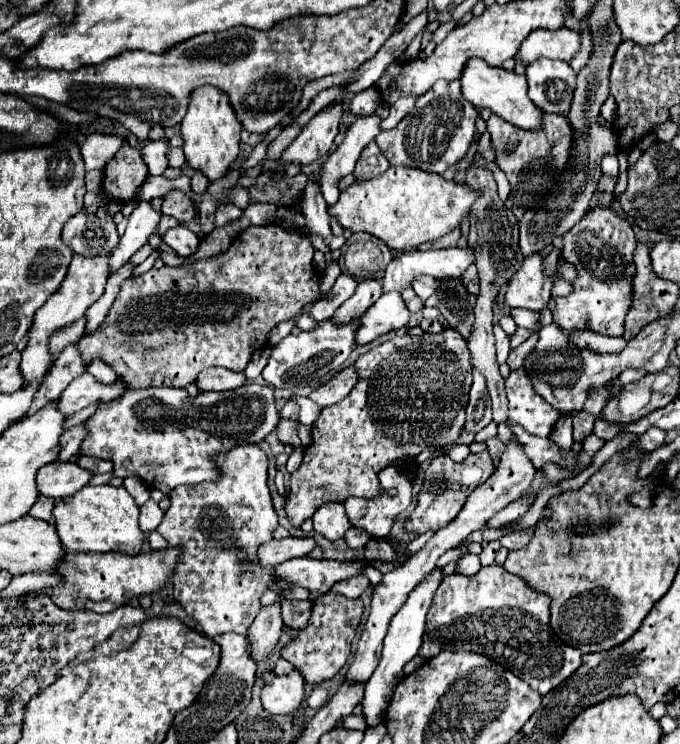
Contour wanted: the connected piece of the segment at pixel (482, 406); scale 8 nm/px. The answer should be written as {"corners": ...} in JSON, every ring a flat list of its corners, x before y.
{"corners":[[475,370,473,372,473,386,469,392,465,430,475,434,475,432,483,430,489,422,491,422,491,398,487,398,487,386,483,382,483,376]]}

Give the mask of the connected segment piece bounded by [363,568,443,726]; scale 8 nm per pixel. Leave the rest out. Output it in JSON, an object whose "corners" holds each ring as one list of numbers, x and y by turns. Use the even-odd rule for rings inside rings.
{"corners":[[433,568,419,586,415,586,415,590,409,594,407,602,403,604,403,608,391,618,387,636,385,636,385,646,383,646,383,656,381,662,375,670,375,674,369,678,367,686,365,686,365,698,363,698,363,716,367,720,367,726,377,726,383,722,385,710,387,710,387,702,391,700,391,694,395,690,395,686,401,682,403,678,403,666,417,654,419,646,421,646,421,638,425,632,425,614,431,606,433,594,439,588,443,580,443,568]]}

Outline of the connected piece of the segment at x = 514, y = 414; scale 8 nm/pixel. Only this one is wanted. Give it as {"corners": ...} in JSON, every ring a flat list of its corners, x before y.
{"corners":[[511,370,505,380,505,390,509,398,509,418,521,424,529,434,547,438,561,418,561,412,535,392,527,370]]}

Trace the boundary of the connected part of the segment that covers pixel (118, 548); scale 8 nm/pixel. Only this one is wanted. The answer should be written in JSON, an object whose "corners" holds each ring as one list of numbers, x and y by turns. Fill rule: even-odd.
{"corners":[[85,486,73,496,61,498,53,508,53,522,61,544,71,552,123,552,139,554,145,534,137,526,139,506,121,486]]}

